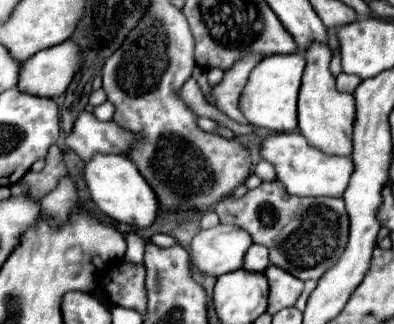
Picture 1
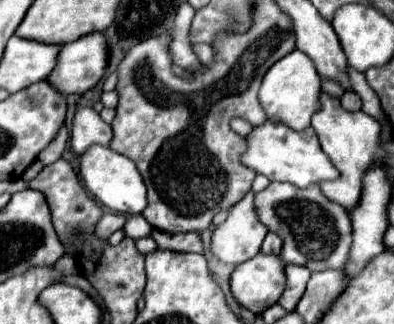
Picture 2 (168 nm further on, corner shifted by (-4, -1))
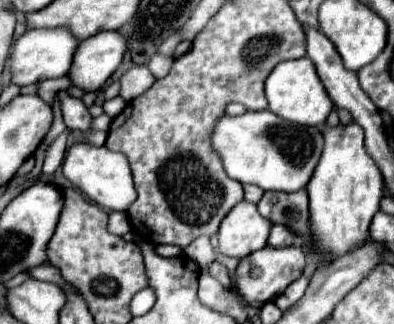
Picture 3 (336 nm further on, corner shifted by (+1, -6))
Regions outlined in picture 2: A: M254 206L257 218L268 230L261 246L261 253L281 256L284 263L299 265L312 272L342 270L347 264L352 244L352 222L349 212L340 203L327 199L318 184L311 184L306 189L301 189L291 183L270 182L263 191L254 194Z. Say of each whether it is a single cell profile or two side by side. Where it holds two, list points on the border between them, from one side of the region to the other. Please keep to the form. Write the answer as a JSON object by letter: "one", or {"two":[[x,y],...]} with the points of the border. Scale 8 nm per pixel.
{"A":{"two":[[268,232],[273,232],[282,241],[280,255]]}}

